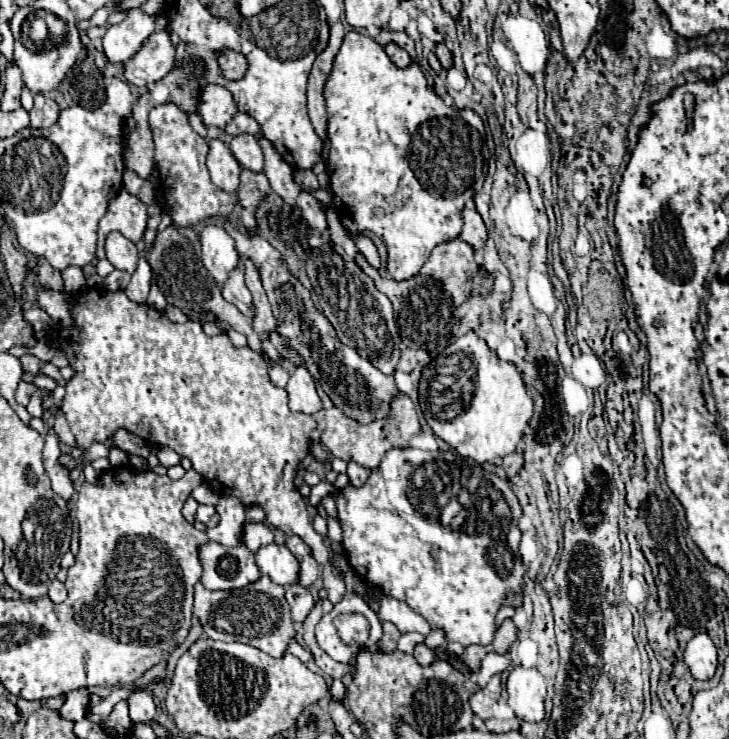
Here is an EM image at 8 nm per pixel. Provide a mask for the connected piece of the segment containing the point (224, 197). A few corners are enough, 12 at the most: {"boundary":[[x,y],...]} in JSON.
{"boundary":[[171,103],[149,111],[159,201],[173,225],[229,215],[207,141]]}

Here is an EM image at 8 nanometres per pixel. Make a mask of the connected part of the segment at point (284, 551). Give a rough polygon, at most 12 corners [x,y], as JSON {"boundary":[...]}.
{"boundary":[[285,545],[255,553],[259,571],[277,585],[297,581],[299,563]]}

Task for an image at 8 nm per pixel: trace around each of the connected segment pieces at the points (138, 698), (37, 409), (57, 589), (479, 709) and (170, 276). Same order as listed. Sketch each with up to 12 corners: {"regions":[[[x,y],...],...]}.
{"regions":[[[139,689],[127,697],[131,721],[151,721],[155,701]],[[37,389],[31,397],[27,411],[31,417],[43,415],[41,397],[51,391]],[[51,581],[49,597],[55,603],[67,599],[65,585]],[[493,677],[487,687],[471,695],[473,713],[491,717],[491,705],[501,695],[501,681]],[[171,225],[151,249],[167,303],[209,311],[266,355],[247,317],[221,297],[193,245]]]}

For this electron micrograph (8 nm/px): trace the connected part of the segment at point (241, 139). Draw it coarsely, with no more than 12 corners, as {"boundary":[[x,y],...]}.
{"boundary":[[241,133],[231,141],[231,153],[243,169],[263,169],[257,139]]}

